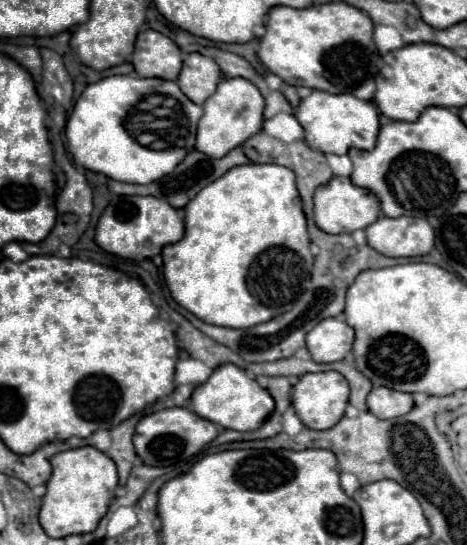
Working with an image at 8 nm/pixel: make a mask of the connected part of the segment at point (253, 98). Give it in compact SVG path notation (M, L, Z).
M224 78L220 80L216 92L204 102L204 114L198 122L196 150L208 154L210 158L226 156L232 148L240 146L244 140L262 130L264 122L264 98L260 90L244 78Z

